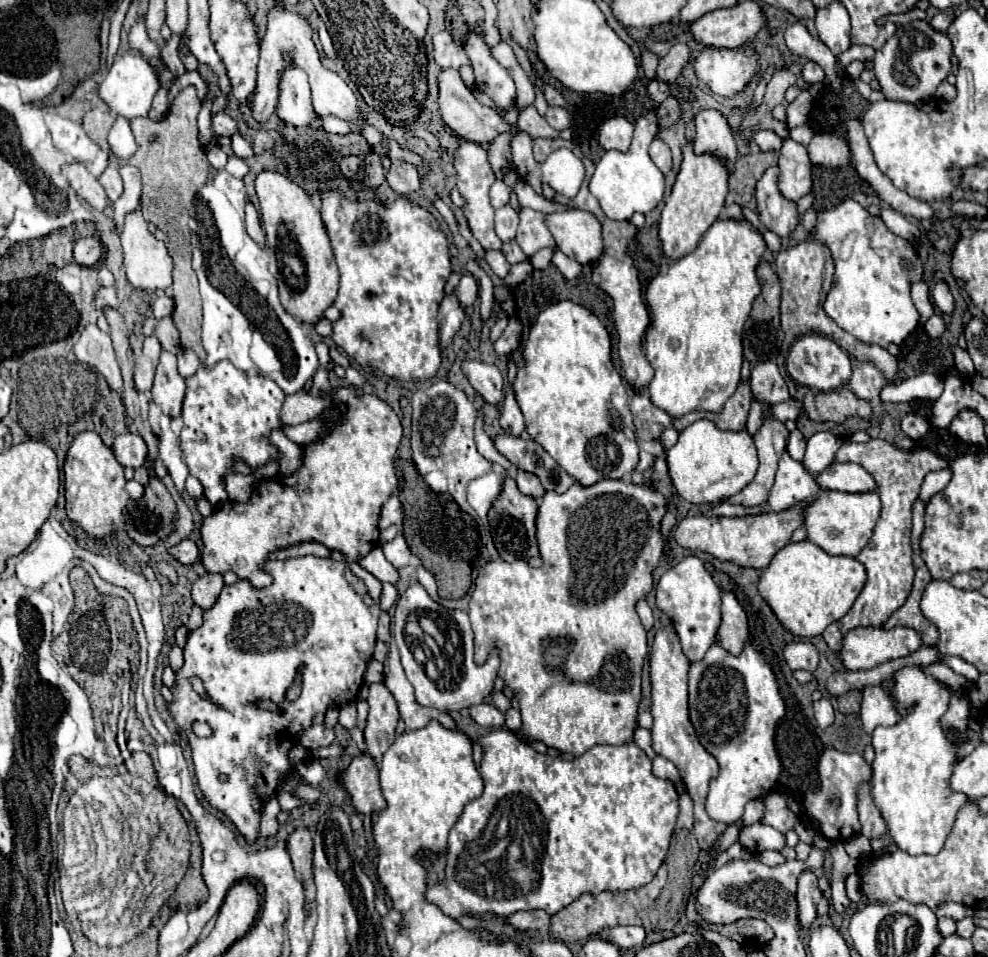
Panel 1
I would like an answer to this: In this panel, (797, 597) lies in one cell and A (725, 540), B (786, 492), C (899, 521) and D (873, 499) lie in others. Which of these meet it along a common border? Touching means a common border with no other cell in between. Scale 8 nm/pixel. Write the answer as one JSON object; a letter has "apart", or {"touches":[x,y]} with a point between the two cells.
{"A":{"touches":[775,554]},"B":"apart","C":{"touches":[855,598]},"D":{"touches":[827,551]}}

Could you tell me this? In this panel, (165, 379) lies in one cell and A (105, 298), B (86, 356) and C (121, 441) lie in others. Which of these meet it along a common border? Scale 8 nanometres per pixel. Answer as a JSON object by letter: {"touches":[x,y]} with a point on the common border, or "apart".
{"A":"apart","B":"apart","C":"apart"}

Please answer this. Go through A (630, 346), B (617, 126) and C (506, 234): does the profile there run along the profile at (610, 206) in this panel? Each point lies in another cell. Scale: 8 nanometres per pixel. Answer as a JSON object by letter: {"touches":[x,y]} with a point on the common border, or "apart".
{"A":{"touches":[597,200]},"B":{"touches":[627,148]},"C":"apart"}

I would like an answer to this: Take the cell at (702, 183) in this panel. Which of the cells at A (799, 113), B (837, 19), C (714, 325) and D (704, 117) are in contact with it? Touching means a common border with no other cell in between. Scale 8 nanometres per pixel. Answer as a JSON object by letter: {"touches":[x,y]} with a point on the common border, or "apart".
{"A":"apart","B":"apart","C":{"touches":[698,243]},"D":{"touches":[710,153]}}

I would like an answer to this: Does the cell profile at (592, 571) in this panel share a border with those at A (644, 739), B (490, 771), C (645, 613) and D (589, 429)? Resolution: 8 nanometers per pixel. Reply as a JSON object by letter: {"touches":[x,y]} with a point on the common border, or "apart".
{"A":{"touches":[633,733]},"B":{"touches":[604,744]},"C":{"touches":[638,615]},"D":{"touches":[600,479]}}

